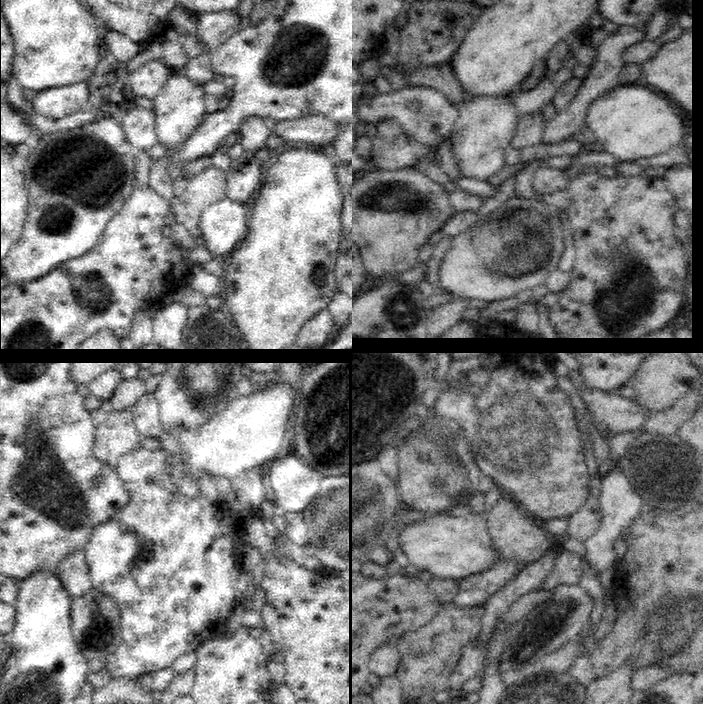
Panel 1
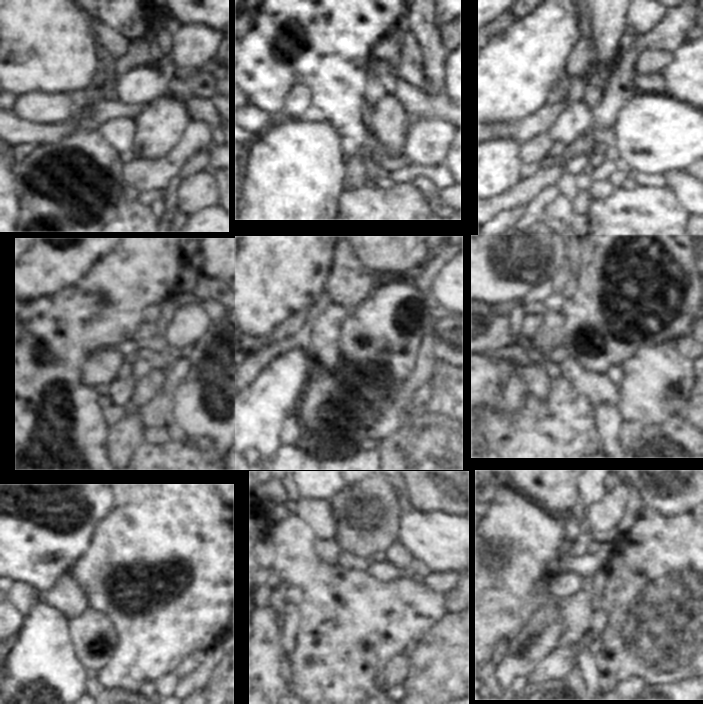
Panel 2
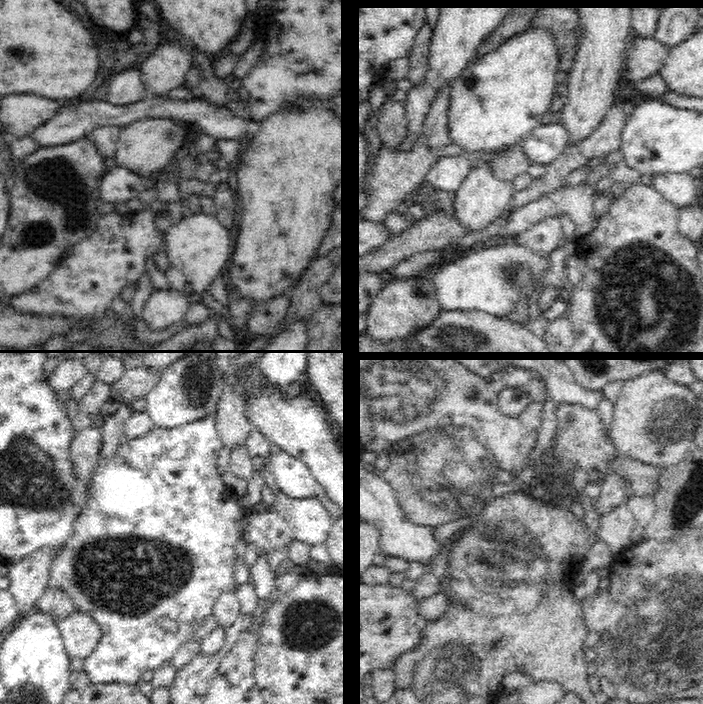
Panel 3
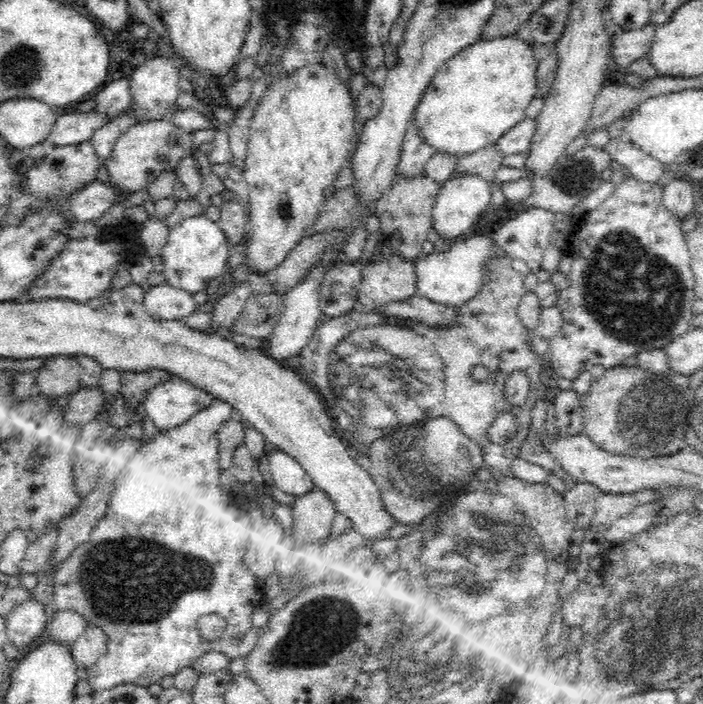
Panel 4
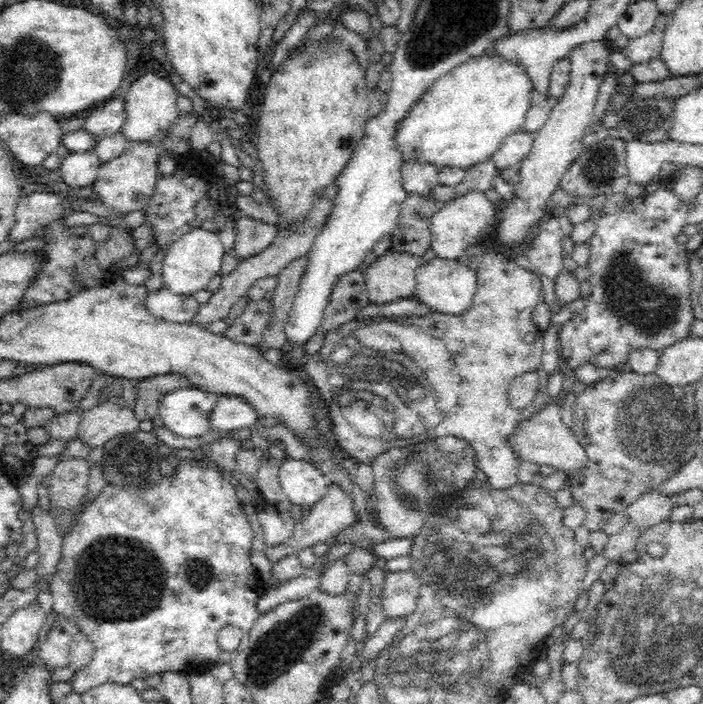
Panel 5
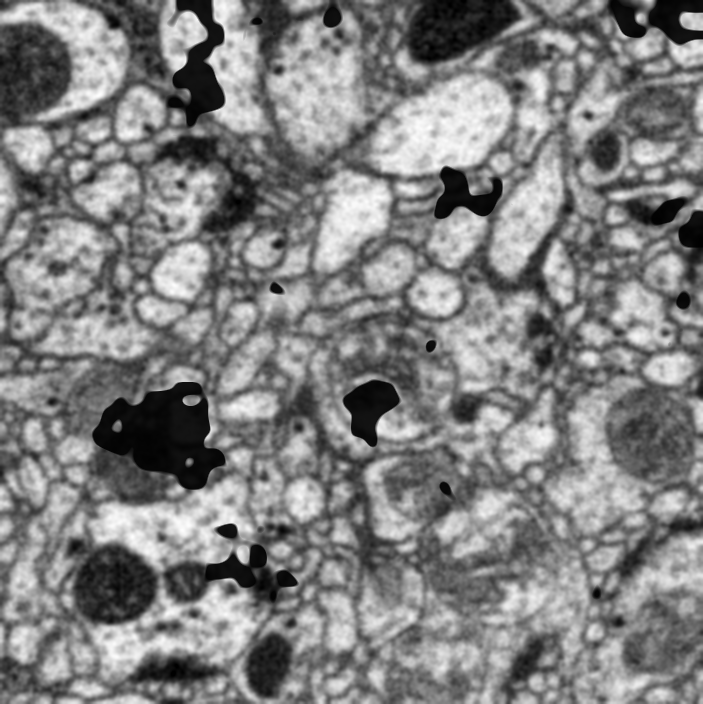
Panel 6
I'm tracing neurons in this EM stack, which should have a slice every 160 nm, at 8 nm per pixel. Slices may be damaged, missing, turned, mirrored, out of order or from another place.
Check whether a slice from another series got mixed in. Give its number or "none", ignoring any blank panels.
none

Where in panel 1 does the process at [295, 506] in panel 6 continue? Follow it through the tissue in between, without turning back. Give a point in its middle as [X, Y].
[295, 484]

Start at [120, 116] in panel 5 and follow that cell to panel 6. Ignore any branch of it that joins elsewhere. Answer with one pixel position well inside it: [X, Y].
[99, 128]

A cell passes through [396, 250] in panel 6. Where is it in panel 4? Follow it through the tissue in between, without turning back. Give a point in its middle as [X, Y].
[393, 280]

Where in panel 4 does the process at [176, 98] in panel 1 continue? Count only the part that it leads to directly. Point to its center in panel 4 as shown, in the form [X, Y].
[147, 149]

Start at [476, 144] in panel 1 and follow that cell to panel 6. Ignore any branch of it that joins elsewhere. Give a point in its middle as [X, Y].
[465, 230]

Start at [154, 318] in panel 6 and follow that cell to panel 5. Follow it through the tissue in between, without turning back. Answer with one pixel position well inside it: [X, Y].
[164, 304]

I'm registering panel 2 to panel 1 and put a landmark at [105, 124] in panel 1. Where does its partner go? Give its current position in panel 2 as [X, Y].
[99, 124]

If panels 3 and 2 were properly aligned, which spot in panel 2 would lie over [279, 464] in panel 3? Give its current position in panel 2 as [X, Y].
[282, 464]

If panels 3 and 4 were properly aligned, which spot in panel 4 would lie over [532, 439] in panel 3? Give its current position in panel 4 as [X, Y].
[516, 427]

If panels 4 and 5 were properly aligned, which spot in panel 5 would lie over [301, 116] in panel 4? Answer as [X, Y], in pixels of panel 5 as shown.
[309, 120]

